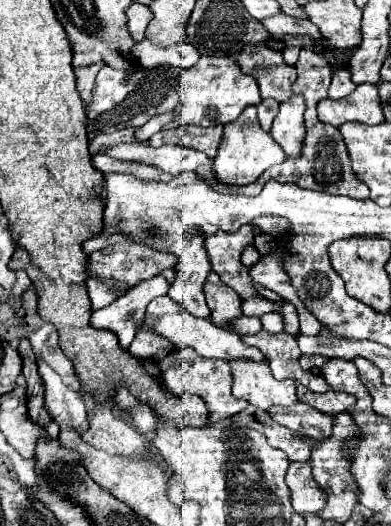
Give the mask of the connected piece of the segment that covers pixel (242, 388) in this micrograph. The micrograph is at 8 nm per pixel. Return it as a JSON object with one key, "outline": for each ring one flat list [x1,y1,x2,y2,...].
{"outline":[[231,362,233,396,247,400,259,410,271,406,291,406,297,402,295,380,275,380,269,366,251,366,251,362]]}

